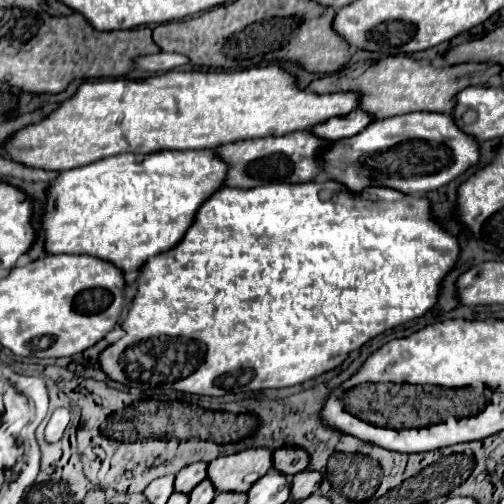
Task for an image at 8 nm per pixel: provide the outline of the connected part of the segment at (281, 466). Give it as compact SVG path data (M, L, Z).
M286 445L274 451L274 467L284 475L296 475L308 469L308 463L310 463L310 455L302 447Z

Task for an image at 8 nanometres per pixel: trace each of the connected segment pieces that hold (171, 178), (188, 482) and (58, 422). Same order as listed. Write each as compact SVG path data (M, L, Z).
M214 149L122 153L76 167L58 175L48 193L48 213L44 217L48 253L86 253L114 263L124 273L140 271L148 259L176 247L198 209L226 183L230 165Z
M192 463L188 467L184 467L184 471L180 471L176 475L176 483L174 489L180 493L190 493L200 481L206 479L206 463Z
M56 409L54 413L52 413L52 417L50 417L50 421L48 421L48 425L46 425L46 441L58 441L60 437L62 437L62 433L64 433L64 429L68 427L68 423L70 423L70 411L68 409Z

